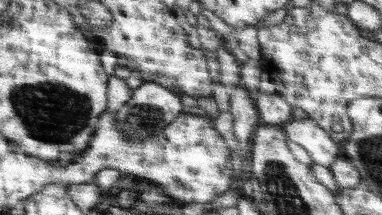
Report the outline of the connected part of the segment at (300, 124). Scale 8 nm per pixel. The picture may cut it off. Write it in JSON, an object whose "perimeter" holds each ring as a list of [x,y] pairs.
{"perimeter":[[[293,118],[283,128],[288,139],[307,150],[313,164],[329,168],[335,159],[344,156],[342,142],[331,139],[311,118]]]}

